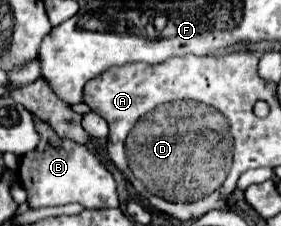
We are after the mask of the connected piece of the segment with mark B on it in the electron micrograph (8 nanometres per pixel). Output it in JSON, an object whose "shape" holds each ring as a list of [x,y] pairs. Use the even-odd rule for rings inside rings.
{"shape":[[[35,119],[35,127],[41,135],[41,143],[35,151],[21,157],[17,169],[17,177],[21,185],[27,189],[29,207],[49,207],[49,205],[65,205],[65,203],[81,203],[85,209],[119,207],[115,181],[111,173],[85,145],[59,139],[55,131],[39,119]]]}

